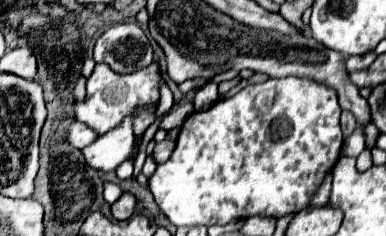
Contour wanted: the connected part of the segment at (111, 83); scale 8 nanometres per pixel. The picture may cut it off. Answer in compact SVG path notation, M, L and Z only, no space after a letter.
M153 61L149 66L138 69L132 74L114 74L106 64L96 64L92 76L86 82L86 98L84 104L76 104L76 120L84 122L90 130L96 130L96 134L106 134L108 130L114 130L120 126L120 122L126 116L134 116L134 130L136 130L136 148L130 154L134 160L138 156L144 132L154 122L154 112L148 112L150 106L156 106L160 100L160 66Z

